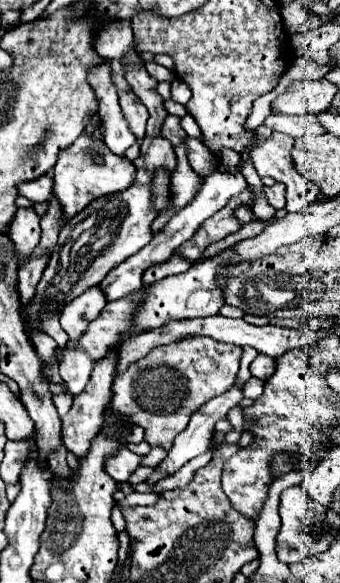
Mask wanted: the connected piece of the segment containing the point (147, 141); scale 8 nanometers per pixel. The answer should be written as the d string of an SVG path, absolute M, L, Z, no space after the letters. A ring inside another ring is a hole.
M121 61L125 69L125 79L131 85L133 93L143 101L143 105L149 109L149 121L147 121L147 135L141 141L141 155L133 161L137 175L131 187L127 191L111 193L105 197L99 197L91 201L83 211L79 211L75 217L71 217L61 233L59 241L51 251L51 259L47 263L47 269L43 271L43 277L37 285L35 299L29 305L27 319L31 321L31 327L41 327L43 333L51 335L59 347L67 345L67 333L59 325L59 311L65 303L79 297L83 291L87 291L93 285L99 285L99 281L105 279L105 275L125 261L127 257L135 255L141 247L145 247L151 241L151 221L155 219L155 213L151 211L151 179L155 169L167 167L171 173L175 171L177 159L173 153L173 145L161 137L159 129L163 119L167 117L167 111L163 109L163 99L157 93L157 79L153 79L147 69L137 67L131 61ZM59 285L67 285L67 299L63 299L63 289Z

